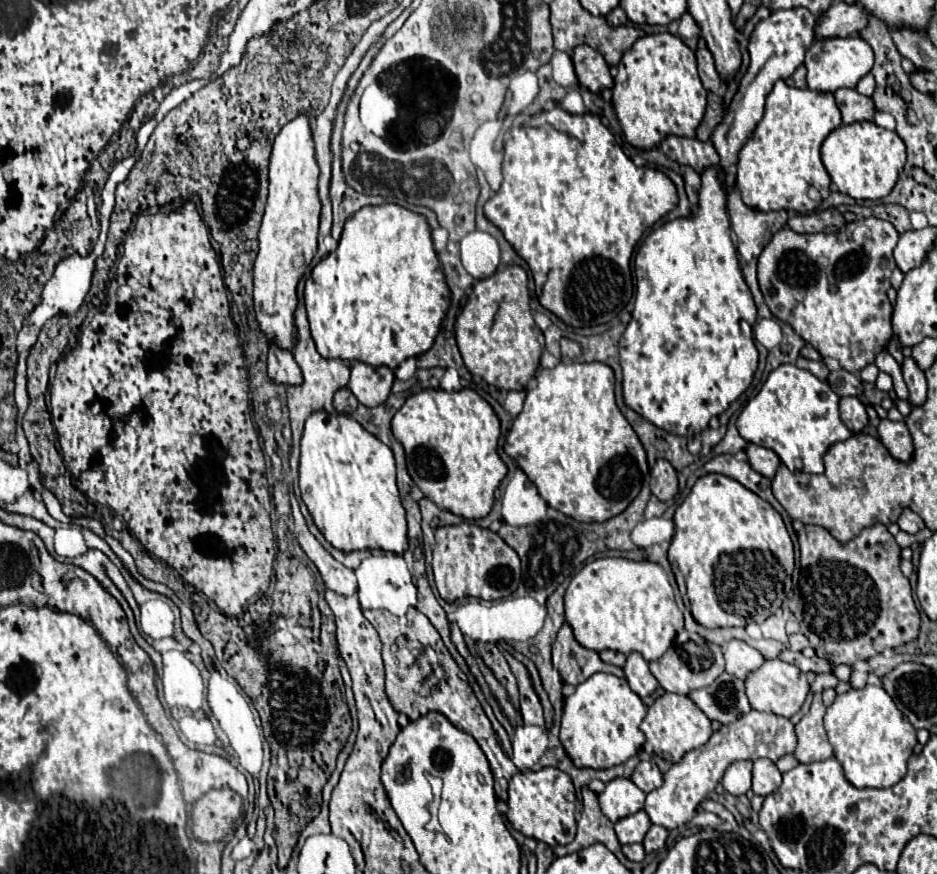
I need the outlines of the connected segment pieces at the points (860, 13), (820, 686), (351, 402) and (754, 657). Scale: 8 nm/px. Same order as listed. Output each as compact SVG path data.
M833 2L829 6L829 12L825 16L817 18L817 28L815 36L821 38L845 38L859 34L867 26L867 16L865 10L859 8L857 4L849 6L845 2Z
M817 674L815 682L811 684L811 692L817 694L817 692L823 692L825 688L831 688L831 686L837 686L837 678L833 674Z
M339 388L339 390L335 392L333 406L335 406L335 410L337 410L339 414L351 414L351 412L359 406L359 402L357 402L357 398L353 396L353 392L351 392L349 388Z
M731 640L723 646L723 654L727 660L727 672L745 680L751 672L761 668L765 662L763 654L741 640Z

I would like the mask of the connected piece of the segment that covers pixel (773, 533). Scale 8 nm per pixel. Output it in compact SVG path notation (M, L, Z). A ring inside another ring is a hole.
M705 474L691 488L689 496L675 510L675 534L669 548L669 564L673 568L683 604L691 610L697 624L705 628L745 626L749 620L763 622L785 600L791 590L791 574L795 568L794 547L779 512L757 494L723 474Z

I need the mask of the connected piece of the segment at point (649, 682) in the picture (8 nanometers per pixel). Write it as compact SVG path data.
M633 652L627 656L627 664L625 664L625 678L629 680L629 686L635 694L639 694L641 698L651 696L655 692L655 688L659 686L659 682L655 680L655 676L649 672L647 662L643 660L643 656L639 652Z

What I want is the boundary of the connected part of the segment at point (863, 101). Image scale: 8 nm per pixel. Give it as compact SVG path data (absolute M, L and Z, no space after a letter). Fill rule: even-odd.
M841 88L835 94L835 100L839 104L839 110L843 114L843 124L853 124L853 122L865 122L873 120L875 116L875 104L869 96L859 94L857 90L847 90Z

